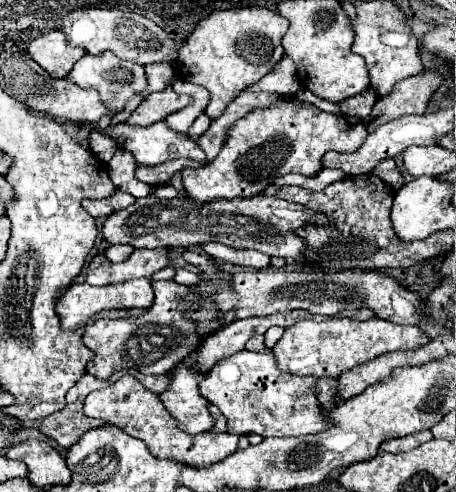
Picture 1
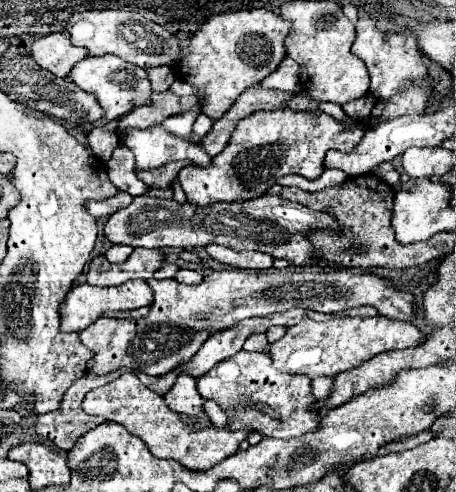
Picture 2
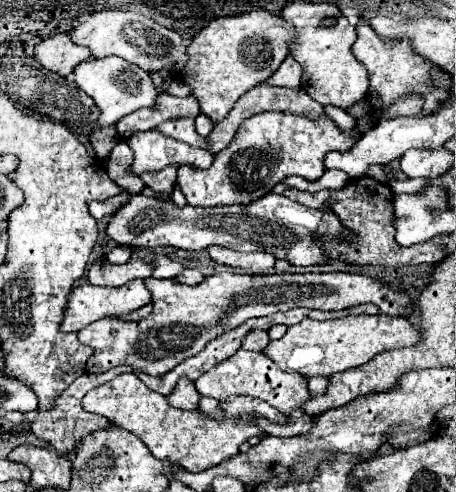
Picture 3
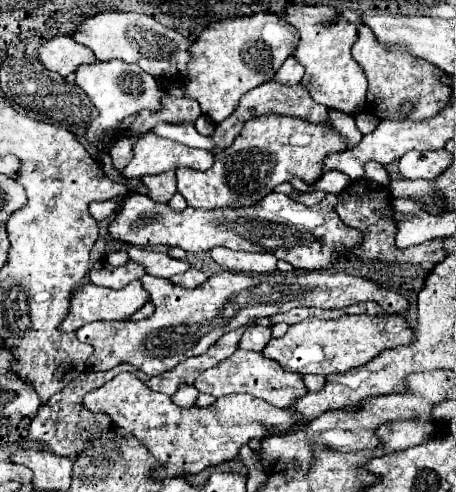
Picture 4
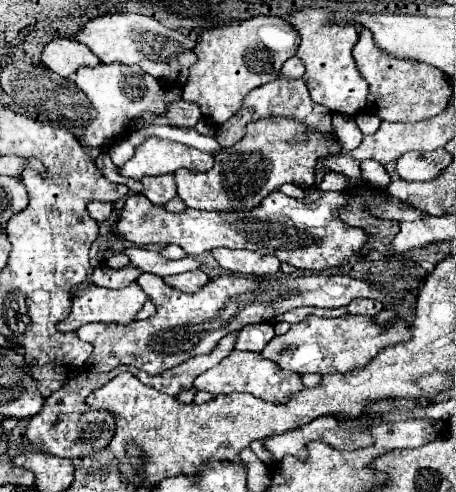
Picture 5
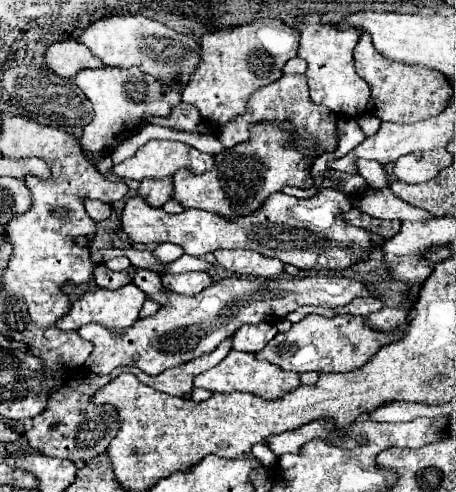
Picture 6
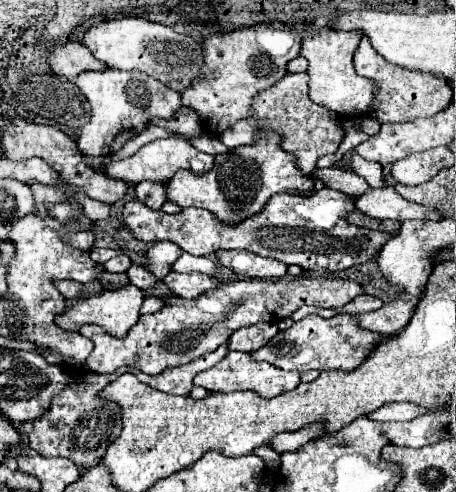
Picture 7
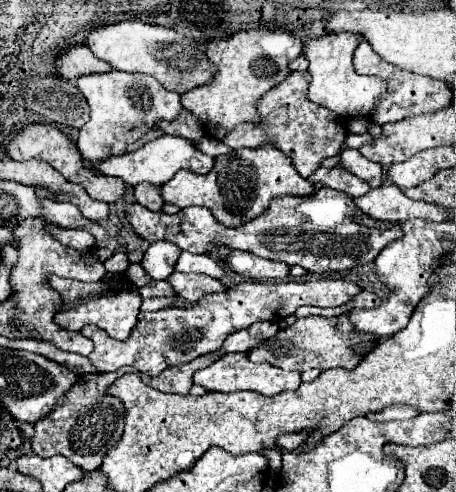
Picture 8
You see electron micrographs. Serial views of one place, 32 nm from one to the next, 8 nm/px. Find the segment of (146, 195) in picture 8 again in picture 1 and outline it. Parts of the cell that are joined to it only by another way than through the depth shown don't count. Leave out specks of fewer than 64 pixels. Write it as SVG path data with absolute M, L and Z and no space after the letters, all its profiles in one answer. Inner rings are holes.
M186 158L168 160L168 162L158 164L158 166L142 166L142 164L138 164L134 176L136 176L140 182L146 182L146 184L150 184L150 186L162 186L162 184L166 184L166 182L172 178L172 174L176 174L178 170L182 170L182 168L186 168L186 166L190 166L190 168L200 168L200 166L204 166L204 164L202 164L202 162L194 162L194 160L186 160Z

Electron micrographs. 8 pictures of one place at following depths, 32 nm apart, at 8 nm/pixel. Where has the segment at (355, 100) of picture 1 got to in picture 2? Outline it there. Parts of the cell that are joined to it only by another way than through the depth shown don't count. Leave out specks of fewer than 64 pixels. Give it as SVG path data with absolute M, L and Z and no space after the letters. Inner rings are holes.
M364 94L364 96L356 98L356 100L346 102L346 104L342 106L342 110L344 110L344 112L346 112L346 116L350 116L350 118L364 120L364 118L370 114L372 104L374 104L374 98L372 98L370 94Z

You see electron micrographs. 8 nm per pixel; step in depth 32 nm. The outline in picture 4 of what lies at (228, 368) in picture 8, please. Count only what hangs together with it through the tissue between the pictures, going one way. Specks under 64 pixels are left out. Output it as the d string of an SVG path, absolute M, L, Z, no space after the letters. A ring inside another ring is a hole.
M236 350L230 358L222 360L218 366L206 370L200 378L196 378L194 386L198 392L210 394L214 398L244 392L244 394L262 398L268 404L272 404L276 408L284 408L284 410L292 408L296 404L296 400L308 392L300 374L284 372L282 368L276 368L274 360L264 358L260 352L246 352L246 350Z

